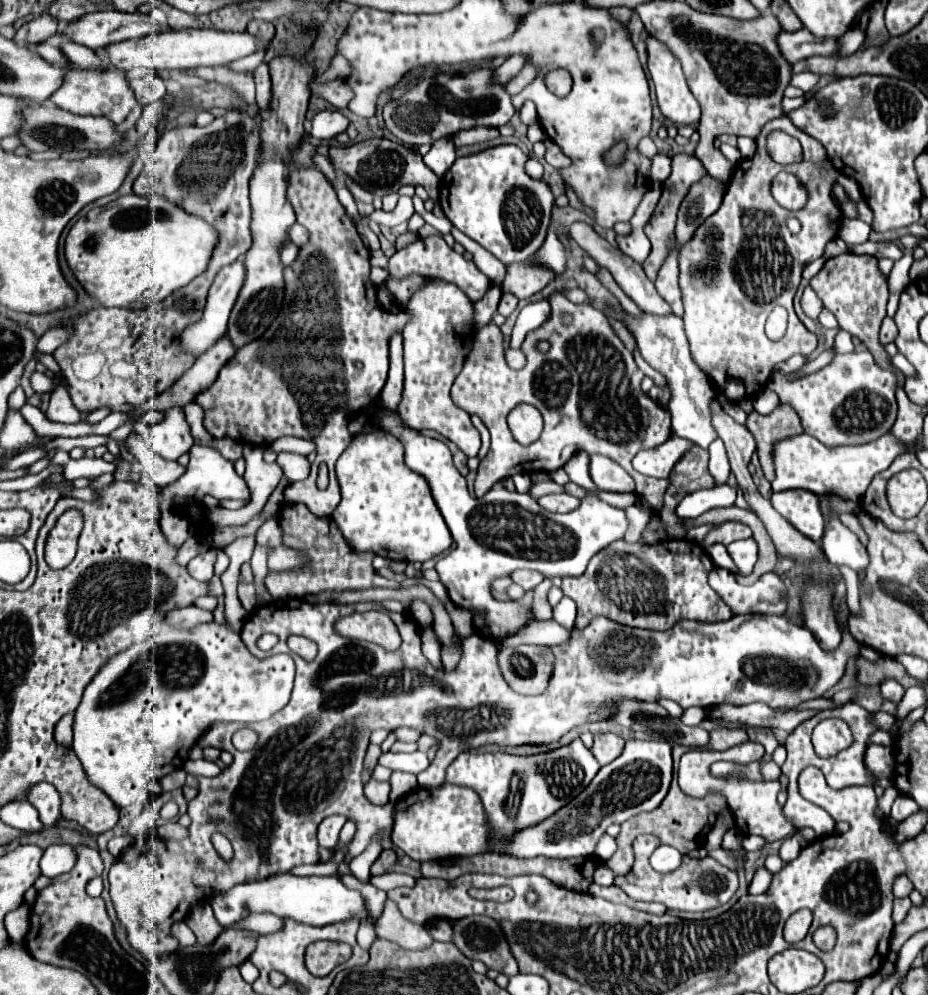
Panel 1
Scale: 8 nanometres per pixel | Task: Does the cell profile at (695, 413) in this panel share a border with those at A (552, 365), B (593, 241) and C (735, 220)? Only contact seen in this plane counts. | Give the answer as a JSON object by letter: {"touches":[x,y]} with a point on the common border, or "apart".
{"A":{"touches":[670,419]},"B":{"touches":[658,315]},"C":{"touches":[695,361]}}

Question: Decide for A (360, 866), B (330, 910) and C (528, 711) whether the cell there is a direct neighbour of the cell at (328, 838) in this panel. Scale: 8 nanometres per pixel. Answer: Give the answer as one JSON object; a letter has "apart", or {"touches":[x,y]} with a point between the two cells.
{"A":"apart","B":"apart","C":{"touches":[323,819]}}

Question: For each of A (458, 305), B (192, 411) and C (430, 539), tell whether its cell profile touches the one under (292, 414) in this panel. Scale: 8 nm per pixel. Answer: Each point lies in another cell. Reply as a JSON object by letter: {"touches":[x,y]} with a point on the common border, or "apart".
{"A":{"touches":[406,319]},"B":{"touches":[203,419]},"C":{"touches":[336,475]}}

